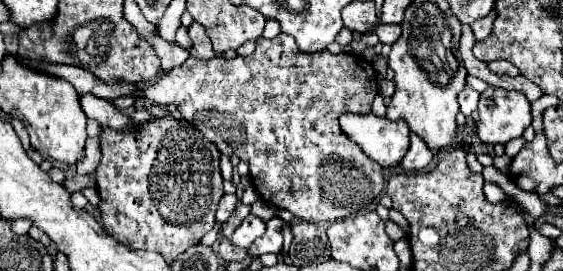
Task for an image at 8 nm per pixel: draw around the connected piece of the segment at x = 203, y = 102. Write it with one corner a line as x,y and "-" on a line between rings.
279,33
275,39
257,39
257,47
249,57
233,59
195,59
189,57
181,67
157,77
149,87
139,85
107,85
99,81
93,73
73,65
51,65
23,61
29,67
41,69
45,73
57,75
69,81
79,95
91,93
101,99
133,97
149,101
151,105
175,105
181,117
195,125
209,141
215,141
221,153
235,153
241,161
249,163
249,177
259,197
277,209
287,209
295,217
311,223
335,221
359,213
373,199
377,199
387,183
383,167
371,161
353,141
339,129
339,115
343,113
371,113
371,103
377,97
377,79
371,63
353,53
333,55
329,51
299,53
295,49
295,39

